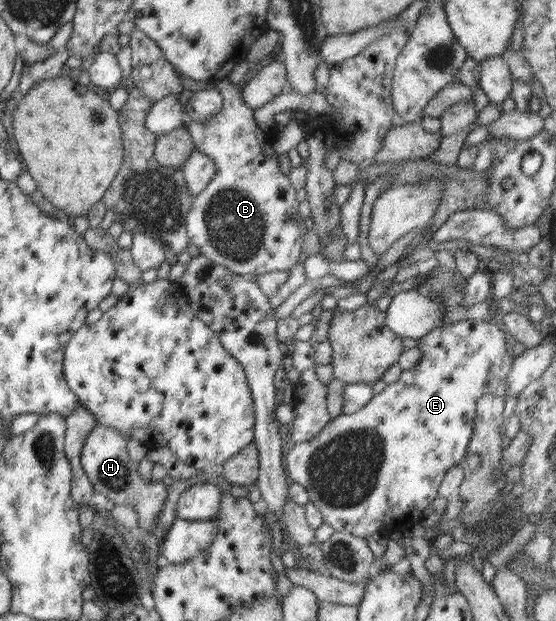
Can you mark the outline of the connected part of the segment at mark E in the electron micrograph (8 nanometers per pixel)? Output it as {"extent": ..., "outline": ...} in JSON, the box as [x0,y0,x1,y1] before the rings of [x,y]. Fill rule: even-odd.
{"extent":[284,320,514,538],"outline":[[[469,320],[455,321],[449,326],[435,328],[418,341],[417,347],[422,357],[417,366],[409,370],[402,370],[400,377],[393,383],[388,384],[382,392],[373,395],[373,398],[361,410],[353,414],[341,414],[332,418],[313,438],[300,442],[291,443],[289,451],[284,455],[284,468],[286,475],[293,482],[300,484],[308,492],[309,500],[321,511],[324,522],[331,525],[336,531],[347,531],[359,538],[367,538],[376,533],[390,535],[394,532],[409,532],[415,524],[425,516],[425,508],[437,498],[439,485],[444,480],[449,468],[459,466],[466,455],[468,444],[473,432],[474,418],[476,415],[477,401],[486,394],[495,394],[506,398],[508,392],[508,376],[514,358],[507,353],[506,335],[499,330],[494,321]]]}

